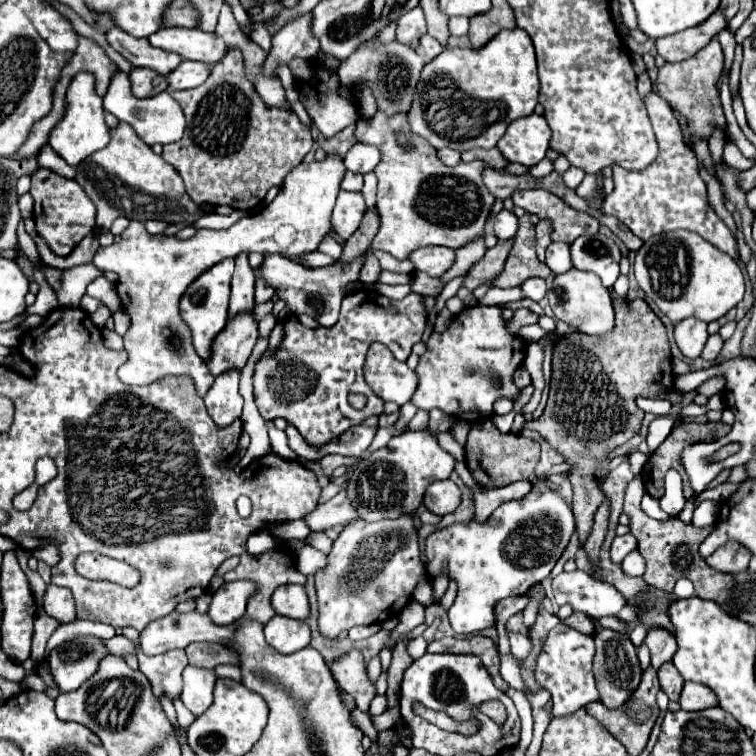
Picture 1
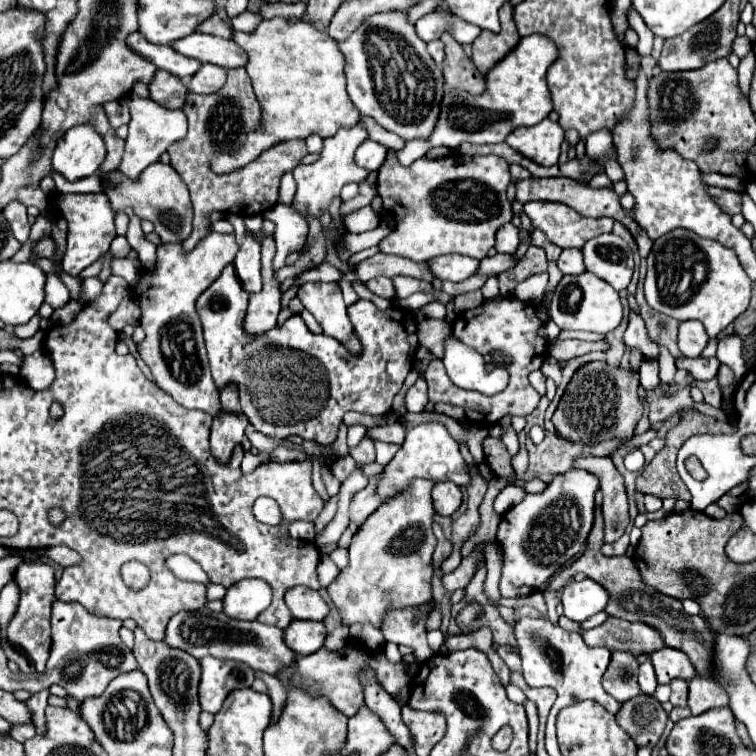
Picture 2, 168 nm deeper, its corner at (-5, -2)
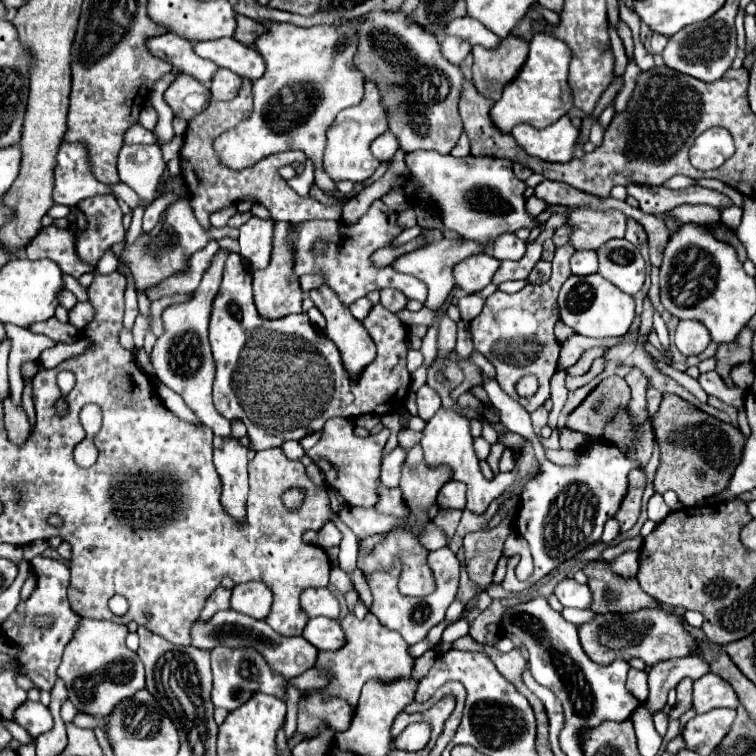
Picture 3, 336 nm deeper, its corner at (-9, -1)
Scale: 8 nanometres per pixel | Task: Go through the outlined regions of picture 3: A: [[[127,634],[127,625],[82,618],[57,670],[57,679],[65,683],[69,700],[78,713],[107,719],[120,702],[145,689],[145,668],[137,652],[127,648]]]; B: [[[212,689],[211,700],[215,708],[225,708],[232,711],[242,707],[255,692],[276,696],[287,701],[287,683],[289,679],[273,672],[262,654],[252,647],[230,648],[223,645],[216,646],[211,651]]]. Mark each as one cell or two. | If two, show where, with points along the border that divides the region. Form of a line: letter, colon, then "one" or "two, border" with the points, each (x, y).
A: one
B: one

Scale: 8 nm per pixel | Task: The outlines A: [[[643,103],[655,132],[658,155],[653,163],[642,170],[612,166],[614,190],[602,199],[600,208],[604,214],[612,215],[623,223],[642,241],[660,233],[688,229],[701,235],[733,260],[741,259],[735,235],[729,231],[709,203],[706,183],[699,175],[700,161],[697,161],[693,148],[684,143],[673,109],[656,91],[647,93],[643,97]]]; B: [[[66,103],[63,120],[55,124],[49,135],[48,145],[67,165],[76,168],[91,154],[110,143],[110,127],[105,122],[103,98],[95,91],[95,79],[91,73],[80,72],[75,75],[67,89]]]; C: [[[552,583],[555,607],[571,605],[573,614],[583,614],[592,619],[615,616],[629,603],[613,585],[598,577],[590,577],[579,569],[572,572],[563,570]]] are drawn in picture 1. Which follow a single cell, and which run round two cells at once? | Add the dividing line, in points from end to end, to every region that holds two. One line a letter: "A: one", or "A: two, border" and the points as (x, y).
A: one
B: one
C: one

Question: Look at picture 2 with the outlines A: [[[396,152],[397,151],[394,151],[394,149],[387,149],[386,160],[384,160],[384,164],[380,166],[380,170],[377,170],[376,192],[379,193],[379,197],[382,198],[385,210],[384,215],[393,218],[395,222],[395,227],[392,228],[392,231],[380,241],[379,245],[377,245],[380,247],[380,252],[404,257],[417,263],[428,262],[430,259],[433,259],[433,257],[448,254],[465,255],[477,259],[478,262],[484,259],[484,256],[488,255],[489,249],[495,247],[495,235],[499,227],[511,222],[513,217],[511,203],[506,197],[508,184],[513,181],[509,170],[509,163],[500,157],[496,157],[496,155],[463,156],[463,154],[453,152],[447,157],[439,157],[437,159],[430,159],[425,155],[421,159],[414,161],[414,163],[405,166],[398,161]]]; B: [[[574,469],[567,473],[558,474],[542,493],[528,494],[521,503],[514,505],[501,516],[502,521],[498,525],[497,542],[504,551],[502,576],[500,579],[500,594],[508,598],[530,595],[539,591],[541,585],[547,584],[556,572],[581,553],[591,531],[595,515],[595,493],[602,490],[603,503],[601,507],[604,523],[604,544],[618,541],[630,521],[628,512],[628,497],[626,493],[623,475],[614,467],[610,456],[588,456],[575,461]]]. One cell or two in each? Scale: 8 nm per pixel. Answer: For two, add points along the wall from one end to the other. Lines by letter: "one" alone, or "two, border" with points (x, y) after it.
A: one
B: two, border (575, 468), (591, 472), (598, 480), (599, 488)

